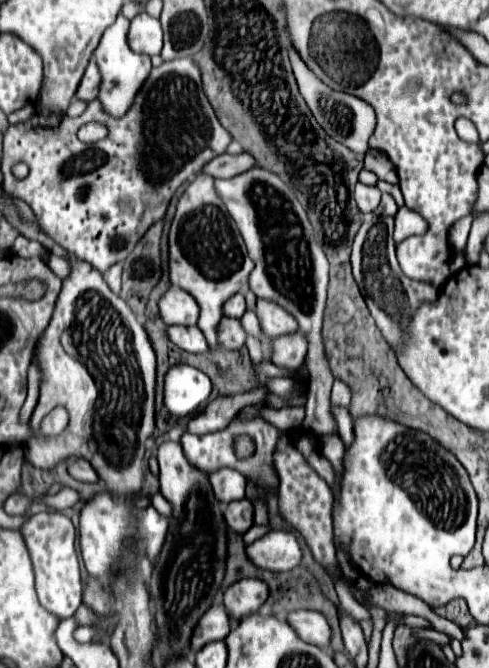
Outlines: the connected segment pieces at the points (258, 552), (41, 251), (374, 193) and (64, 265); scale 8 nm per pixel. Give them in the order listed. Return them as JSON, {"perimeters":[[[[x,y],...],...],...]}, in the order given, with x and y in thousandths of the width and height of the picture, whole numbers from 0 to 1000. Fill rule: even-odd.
{"perimeters":[[[[560,793],[503,817],[507,835],[528,847],[556,856],[585,856],[618,841],[618,820],[609,805],[585,793]]],[[[37,353],[29,368],[25,368],[25,377],[33,383],[45,383],[45,386],[90,386],[98,380],[98,374],[74,362],[74,359],[61,359],[53,353]]],[[[732,272],[728,284],[724,284],[724,299],[728,299],[740,320],[765,317],[777,302],[777,284],[769,278],[748,278],[748,275]]],[[[102,380],[98,386],[102,403],[125,418],[131,419],[143,410],[143,398],[137,389]]]]}

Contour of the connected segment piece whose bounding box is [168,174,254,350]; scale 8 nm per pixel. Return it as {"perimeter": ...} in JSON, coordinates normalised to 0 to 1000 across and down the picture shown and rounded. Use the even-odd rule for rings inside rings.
{"perimeter":[[[405,260],[397,272],[380,281],[364,302],[360,323],[348,338],[348,419],[356,428],[380,434],[409,455],[405,491],[417,497],[425,518],[450,524],[446,512],[446,482],[458,476],[454,458],[466,446],[491,437],[507,425],[507,413],[519,401],[503,365],[470,326],[466,314],[454,308],[438,287],[438,266],[425,260]]]}

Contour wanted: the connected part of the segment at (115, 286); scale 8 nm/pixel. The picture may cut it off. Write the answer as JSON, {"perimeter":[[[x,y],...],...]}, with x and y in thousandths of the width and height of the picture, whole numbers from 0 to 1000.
{"perimeter":[[[233,395],[217,410],[213,410],[217,425],[225,428],[229,437],[245,440],[245,422],[249,422],[249,395]]]}

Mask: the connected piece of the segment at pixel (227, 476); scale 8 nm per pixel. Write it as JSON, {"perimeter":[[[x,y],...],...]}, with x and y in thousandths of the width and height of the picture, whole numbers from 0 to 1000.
{"perimeter":[[[454,701],[429,710],[429,725],[450,751],[466,754],[474,749],[495,749],[503,737],[503,716],[474,701]]]}

